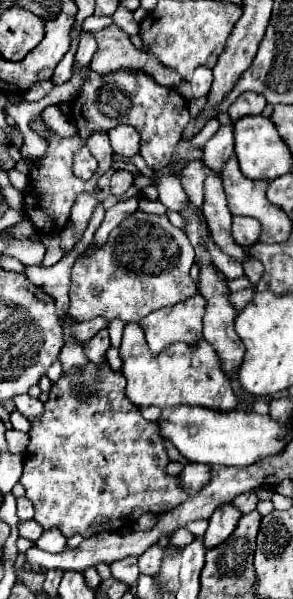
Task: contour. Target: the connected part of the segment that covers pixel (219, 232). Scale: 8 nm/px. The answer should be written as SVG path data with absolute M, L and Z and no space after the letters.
M205 166L205 174L207 174L207 178L205 178L203 214L207 218L207 224L209 224L209 230L211 230L211 238L215 240L215 244L223 252L227 252L235 260L243 262L247 254L231 238L231 212L229 212L227 202L225 202L225 192L223 192L221 176L219 174L211 174L211 170L207 166Z

